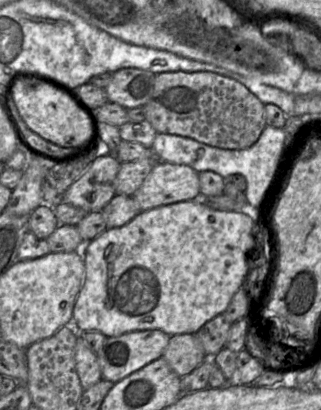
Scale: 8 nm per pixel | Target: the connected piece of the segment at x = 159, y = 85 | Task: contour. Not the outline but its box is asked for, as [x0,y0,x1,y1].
[143,72,265,149]

